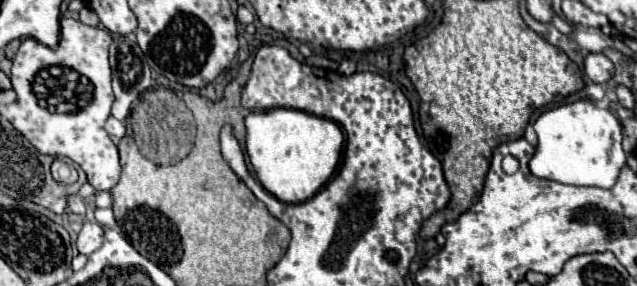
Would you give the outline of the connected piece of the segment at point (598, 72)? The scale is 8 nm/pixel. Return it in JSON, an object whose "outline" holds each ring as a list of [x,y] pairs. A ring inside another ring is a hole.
{"outline":[[[589,53],[583,61],[585,65],[585,75],[593,81],[593,83],[603,83],[609,81],[613,77],[613,63],[603,55],[603,53]]]}

